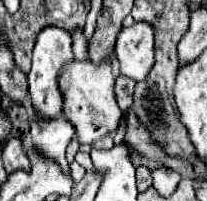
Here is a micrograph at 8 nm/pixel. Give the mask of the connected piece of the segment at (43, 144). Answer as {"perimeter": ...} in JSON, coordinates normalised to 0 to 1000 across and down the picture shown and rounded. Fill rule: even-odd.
{"perimeter":[[[155,577],[145,597],[155,627],[155,716],[164,736],[222,786],[261,796],[329,876],[338,876],[338,816],[319,796],[319,736],[338,697],[357,687],[357,627],[319,587],[271,587],[271,597],[184,597]]]}

